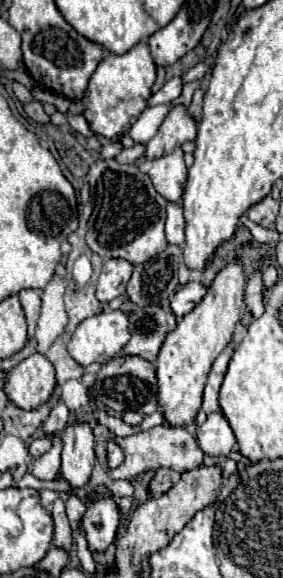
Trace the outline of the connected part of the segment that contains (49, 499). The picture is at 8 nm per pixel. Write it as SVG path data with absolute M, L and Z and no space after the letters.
M48 489L40 490L39 496L41 499L41 504L46 509L49 508L48 505L50 503L53 504L56 499L61 498L64 502L66 502L69 497L67 492L56 492Z

